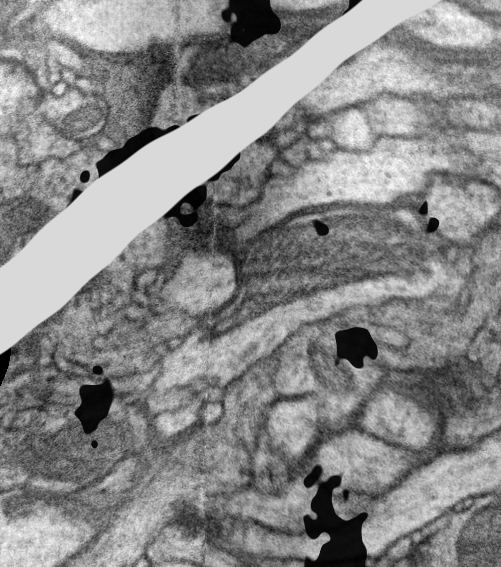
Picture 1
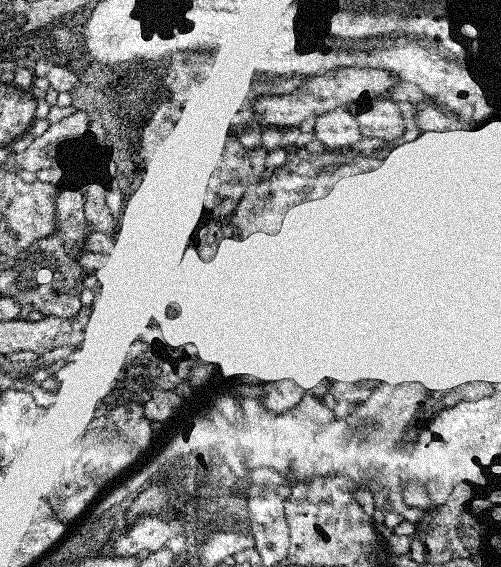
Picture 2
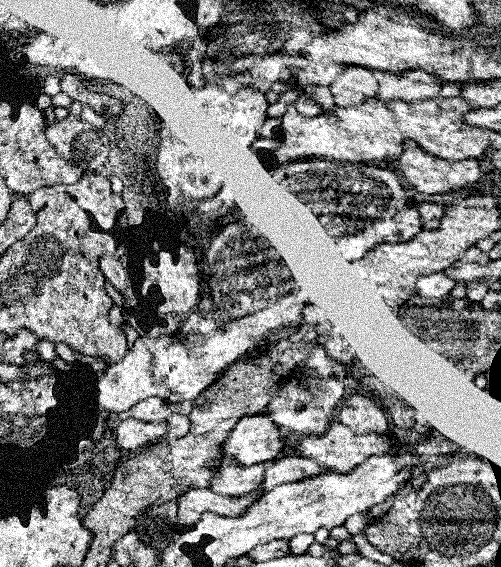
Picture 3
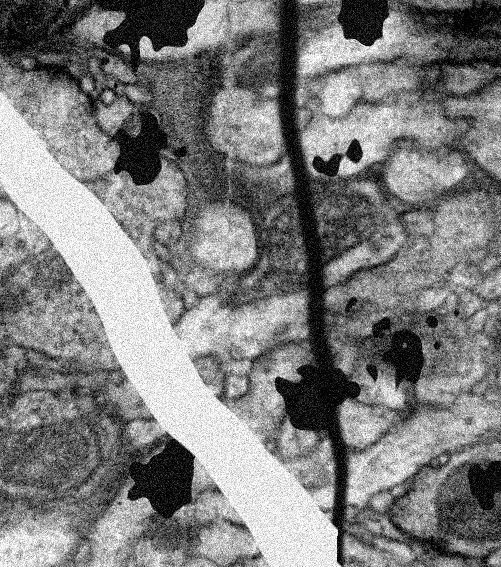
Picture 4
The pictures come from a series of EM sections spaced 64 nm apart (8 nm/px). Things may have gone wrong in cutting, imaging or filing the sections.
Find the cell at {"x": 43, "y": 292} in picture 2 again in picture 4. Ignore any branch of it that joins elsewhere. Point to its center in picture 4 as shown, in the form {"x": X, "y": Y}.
{"x": 58, "y": 304}

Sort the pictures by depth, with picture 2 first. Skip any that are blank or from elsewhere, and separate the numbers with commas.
2, 1, 4, 3

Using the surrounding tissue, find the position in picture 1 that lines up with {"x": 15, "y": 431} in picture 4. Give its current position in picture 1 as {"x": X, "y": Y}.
{"x": 43, "y": 432}

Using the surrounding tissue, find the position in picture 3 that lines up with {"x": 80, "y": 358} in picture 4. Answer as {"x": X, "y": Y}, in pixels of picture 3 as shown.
{"x": 80, "y": 347}

